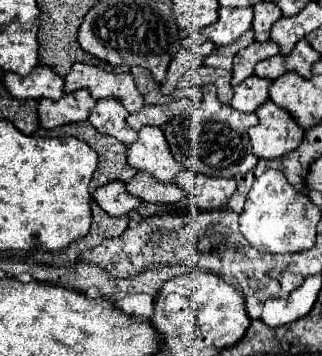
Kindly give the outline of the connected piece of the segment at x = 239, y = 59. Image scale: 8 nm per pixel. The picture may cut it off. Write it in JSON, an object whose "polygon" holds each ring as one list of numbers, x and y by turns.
{"polygon":[[271,40,264,43,254,41,250,47,242,49,234,57,234,69,232,69,232,85,242,83,246,77,254,73,254,65,262,61,264,57,272,57,280,53,279,45]]}

